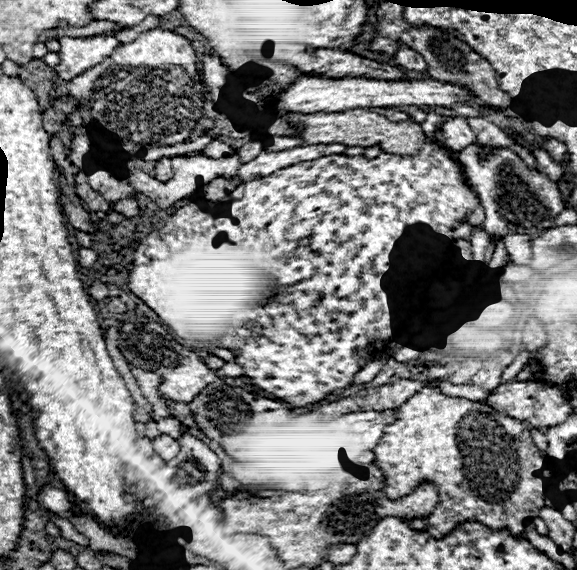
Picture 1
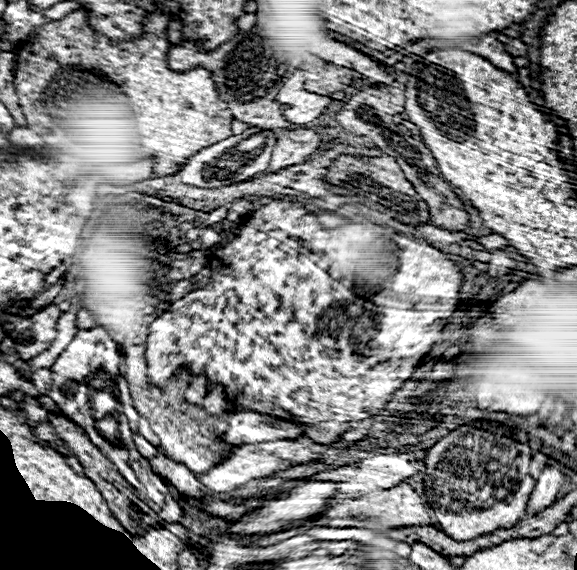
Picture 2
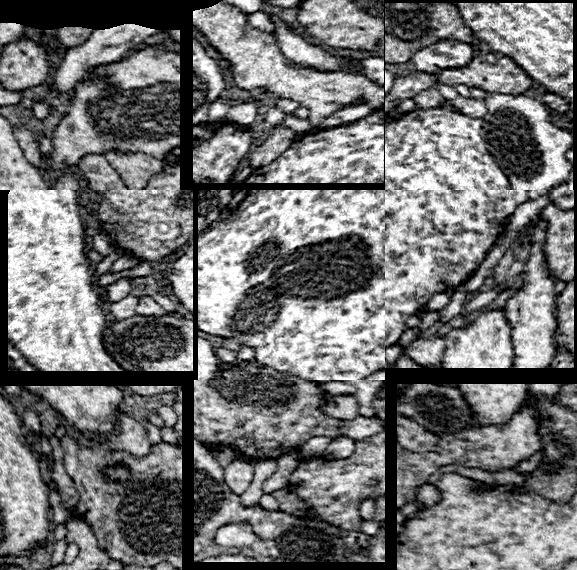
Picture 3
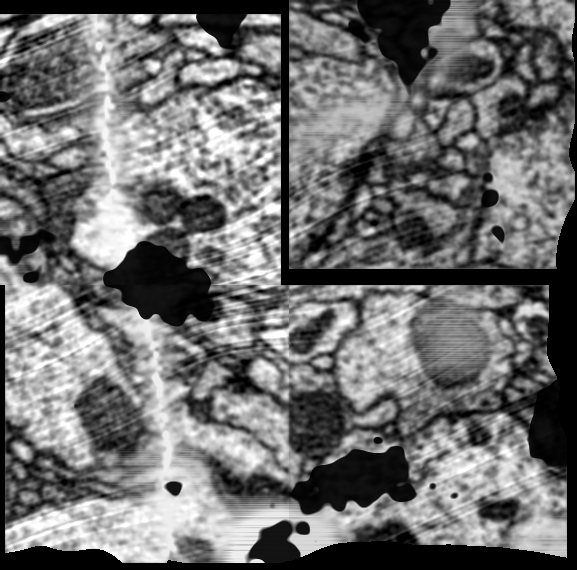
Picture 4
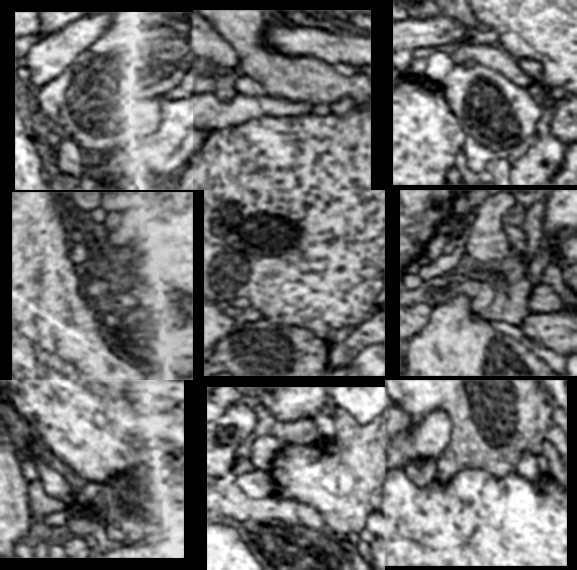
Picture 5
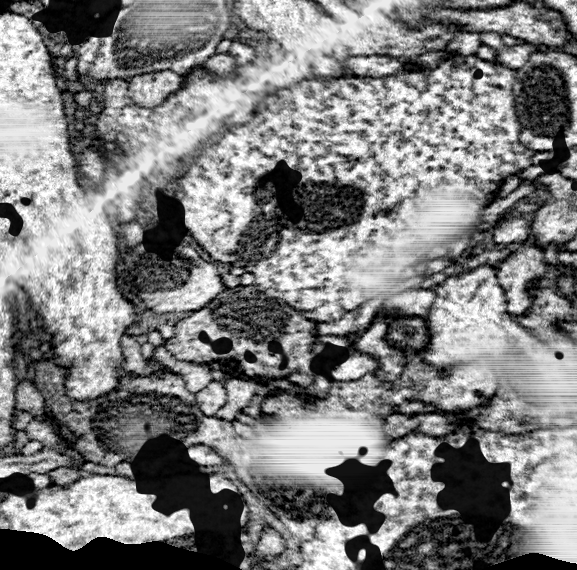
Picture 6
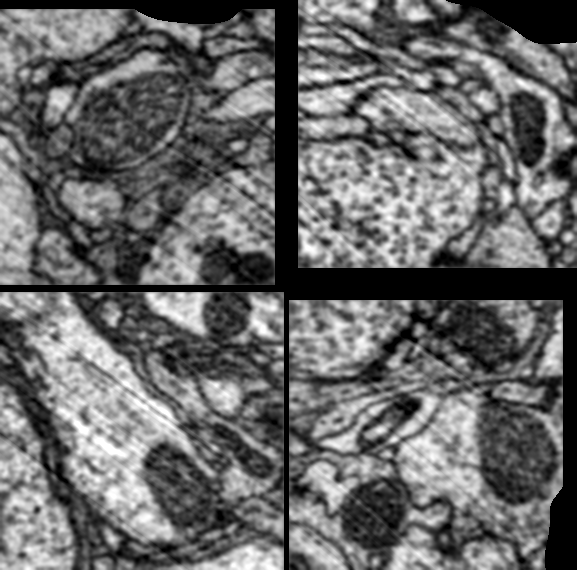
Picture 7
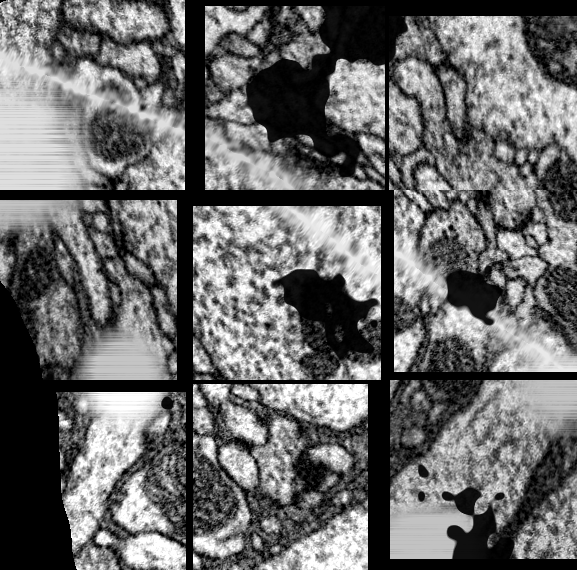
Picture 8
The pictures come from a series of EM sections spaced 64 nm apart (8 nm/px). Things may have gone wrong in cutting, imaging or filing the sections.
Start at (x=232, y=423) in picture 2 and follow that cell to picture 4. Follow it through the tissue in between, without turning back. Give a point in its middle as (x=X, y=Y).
(x=214, y=71)

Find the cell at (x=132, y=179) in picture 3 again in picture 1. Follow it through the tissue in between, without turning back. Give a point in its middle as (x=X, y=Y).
(x=163, y=171)

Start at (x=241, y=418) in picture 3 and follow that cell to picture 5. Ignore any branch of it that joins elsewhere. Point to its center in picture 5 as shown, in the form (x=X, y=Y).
(x=290, y=362)

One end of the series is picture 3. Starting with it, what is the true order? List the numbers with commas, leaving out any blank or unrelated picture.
3, 6, 8, 5, 1, 4, 7, 2

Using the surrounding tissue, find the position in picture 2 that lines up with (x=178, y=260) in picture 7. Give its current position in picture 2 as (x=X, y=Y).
(x=408, y=330)

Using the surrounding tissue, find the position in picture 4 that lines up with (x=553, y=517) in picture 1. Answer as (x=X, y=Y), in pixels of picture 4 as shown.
(x=520, y=378)

